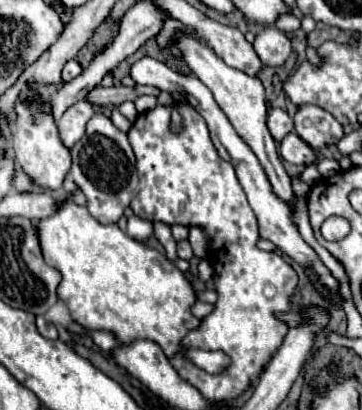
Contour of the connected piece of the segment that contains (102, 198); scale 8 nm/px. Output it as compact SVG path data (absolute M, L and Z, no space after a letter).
M95 113L87 123L87 133L75 147L71 149L73 167L71 177L77 187L87 197L87 209L99 223L117 223L123 217L123 211L129 207L135 189L139 185L137 169L135 169L135 155L127 141L127 133L119 131L111 117L103 113Z

